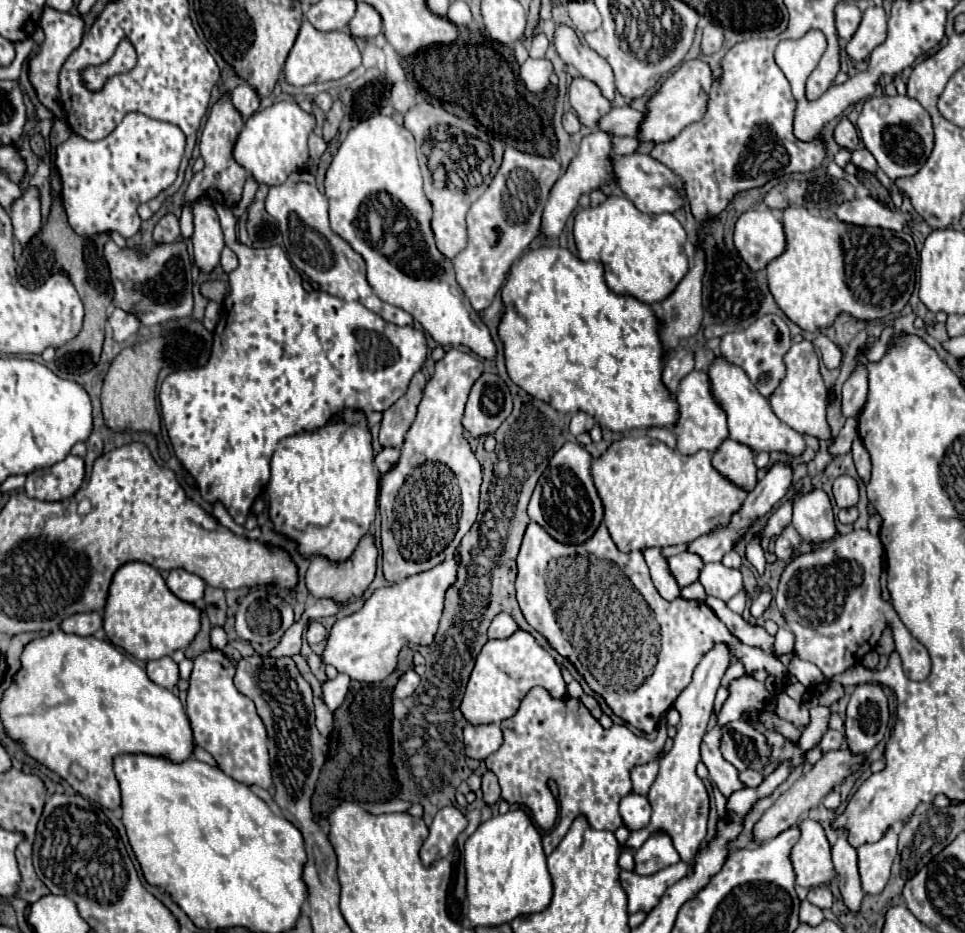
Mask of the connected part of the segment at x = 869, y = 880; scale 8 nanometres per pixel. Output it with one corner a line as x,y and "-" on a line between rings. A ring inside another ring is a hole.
893,829
877,843
865,843
857,849
861,887
867,895
879,895
889,879
893,859
897,855
897,833

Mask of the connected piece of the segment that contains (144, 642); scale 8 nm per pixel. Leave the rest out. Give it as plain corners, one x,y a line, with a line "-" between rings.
129,561
115,571
105,603
103,629
113,645
125,649
135,659
151,661
185,649
199,631
199,619
201,609
179,601
167,589
155,567
141,561

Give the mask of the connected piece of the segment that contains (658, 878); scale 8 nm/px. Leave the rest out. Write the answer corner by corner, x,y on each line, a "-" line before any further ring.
683,861
669,865
649,877
639,877
633,871
621,871
619,883
625,889
627,899
629,899
629,909
627,909
629,915
633,915
637,911
649,913
659,903
659,899
663,897
667,887
671,887
673,883
677,883
679,879
683,879
689,873
691,873
691,865
687,865

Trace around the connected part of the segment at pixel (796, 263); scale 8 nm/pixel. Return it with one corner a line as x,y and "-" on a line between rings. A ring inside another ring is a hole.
787,207
783,227
787,249
767,265
767,279
777,305
803,331
833,327
841,313
859,321
877,321
899,315
907,305
919,267
911,233
823,219
803,207

